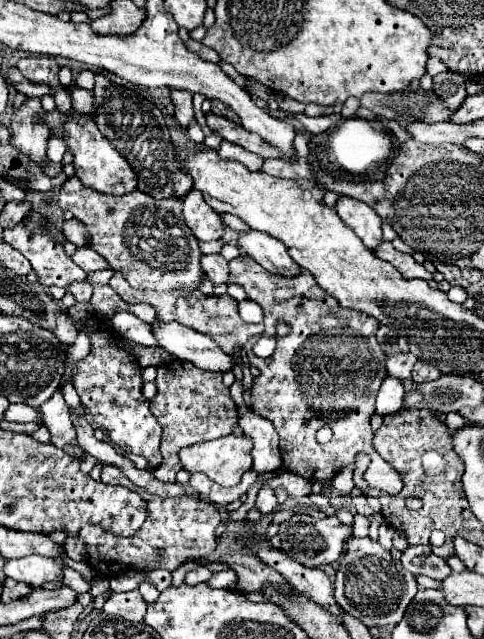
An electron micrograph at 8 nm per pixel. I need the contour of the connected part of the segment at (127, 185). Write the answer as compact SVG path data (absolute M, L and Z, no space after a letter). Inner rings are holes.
M58 110L48 112L44 116L44 122L50 126L52 132L62 132L64 140L68 144L68 148L74 154L74 168L76 168L76 176L80 178L80 182L88 188L94 188L102 194L110 194L110 196L122 196L126 192L136 190L136 174L130 168L130 164L126 162L126 158L100 134L96 122L88 116L82 114L68 114L62 116Z

